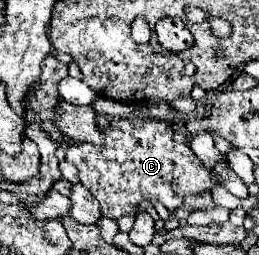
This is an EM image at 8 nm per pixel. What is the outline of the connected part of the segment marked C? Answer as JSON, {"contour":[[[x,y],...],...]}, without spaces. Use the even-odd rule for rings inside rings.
{"contour":[[[140,116],[114,118],[104,132],[104,150],[96,150],[92,144],[72,144],[66,150],[66,160],[78,168],[80,182],[98,200],[100,212],[106,218],[136,216],[142,200],[158,200],[166,208],[176,210],[182,206],[184,196],[210,190],[212,178],[192,148],[174,140],[174,134],[176,130],[166,120]]]}

